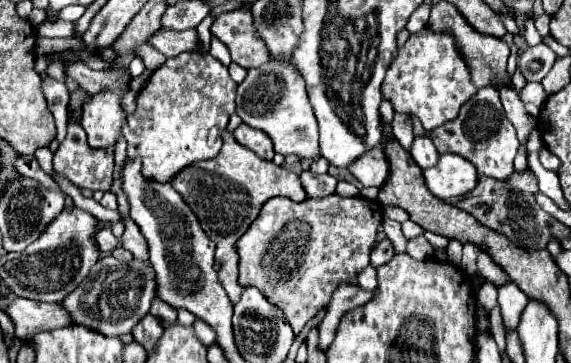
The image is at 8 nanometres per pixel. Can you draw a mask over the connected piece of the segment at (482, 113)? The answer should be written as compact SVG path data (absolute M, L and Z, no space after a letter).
M483 87L477 95L467 101L459 115L453 121L447 121L443 127L433 131L433 143L439 153L455 153L463 159L471 161L479 175L487 175L499 181L507 181L513 173L513 159L517 155L517 135L513 125L507 121L503 105L499 101L499 93L491 87Z

